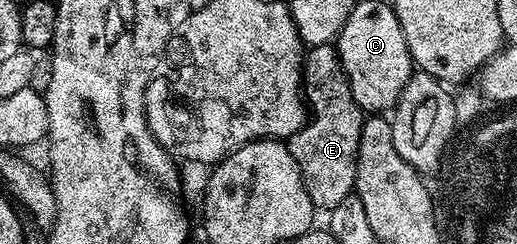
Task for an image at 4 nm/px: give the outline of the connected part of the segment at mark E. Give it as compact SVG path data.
M332 43L312 45L304 53L301 66L303 96L307 101L305 125L287 143L301 171L307 194L314 209L339 206L357 183L357 150L365 116L351 94L347 74Z

